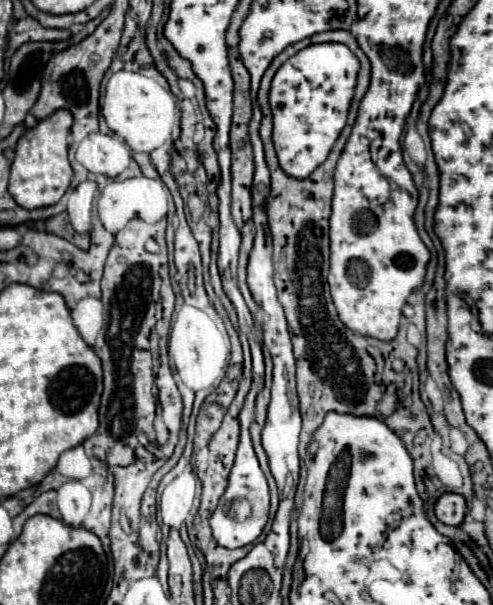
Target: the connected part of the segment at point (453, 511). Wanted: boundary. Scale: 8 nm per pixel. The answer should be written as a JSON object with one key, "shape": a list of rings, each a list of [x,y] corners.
{"shape":[[[444,493],[436,501],[436,517],[438,517],[438,521],[442,521],[446,525],[452,525],[452,527],[462,525],[466,513],[468,513],[468,503],[458,493]]]}

